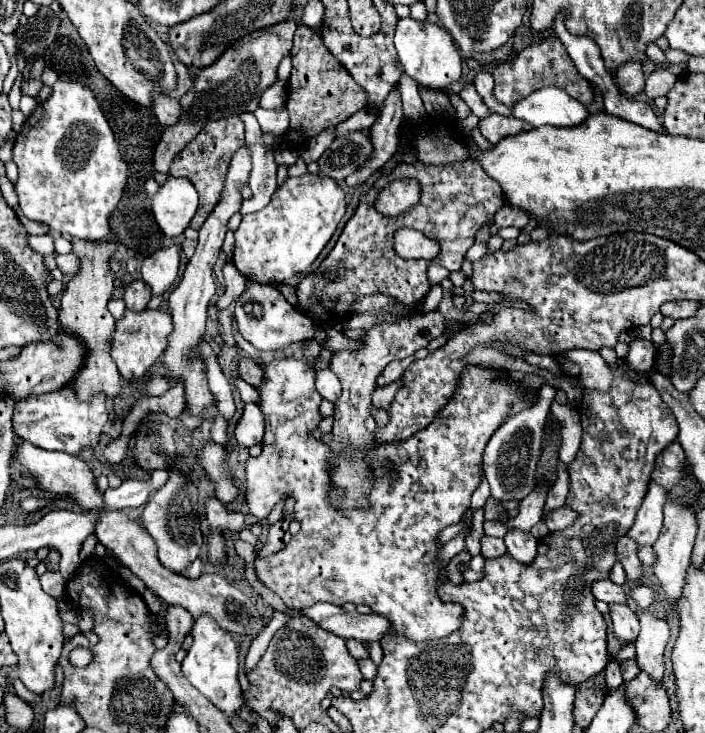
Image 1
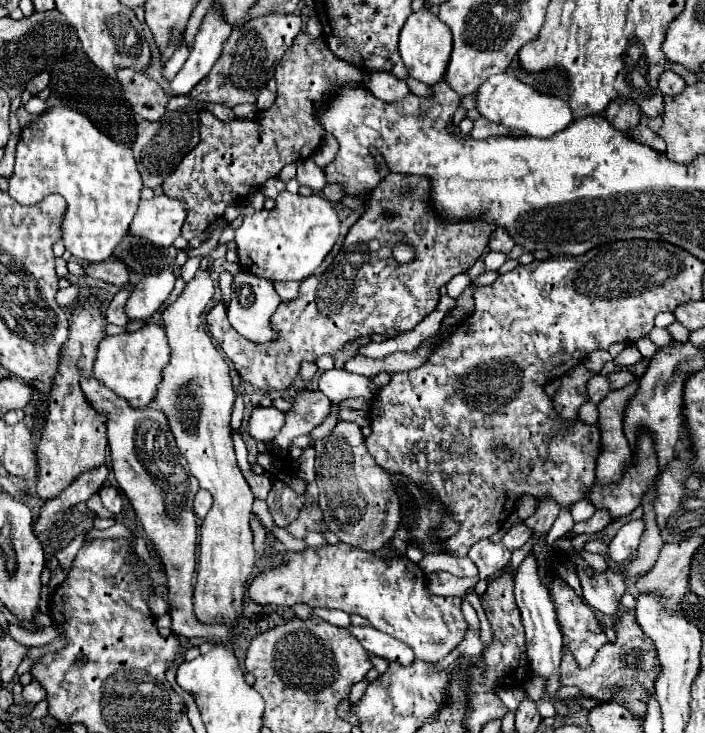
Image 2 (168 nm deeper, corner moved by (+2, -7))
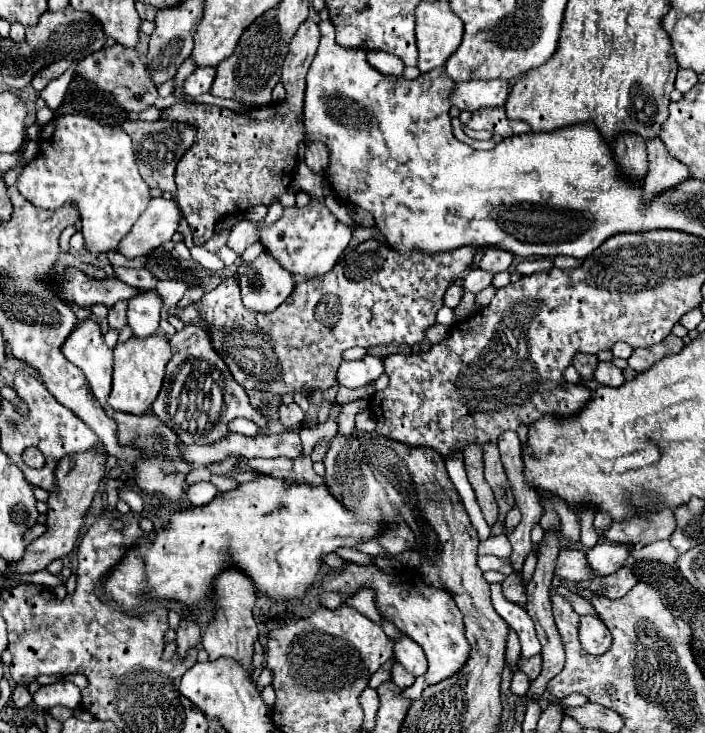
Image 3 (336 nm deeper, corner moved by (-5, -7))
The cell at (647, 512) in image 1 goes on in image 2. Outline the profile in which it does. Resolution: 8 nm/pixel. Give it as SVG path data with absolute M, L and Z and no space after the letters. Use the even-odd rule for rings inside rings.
M634 520L624 524L618 534L612 538L612 542L608 544L608 560L614 564L622 564L640 544L644 532L644 522L642 520Z

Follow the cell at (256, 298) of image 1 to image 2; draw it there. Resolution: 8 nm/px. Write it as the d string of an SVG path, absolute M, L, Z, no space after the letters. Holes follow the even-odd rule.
M240 270L232 282L232 300L228 304L228 320L236 328L236 332L246 336L248 340L252 340L256 344L270 342L276 338L276 332L270 328L270 316L276 312L280 302L282 300L276 294L272 282L268 282L266 278L254 276L248 270Z

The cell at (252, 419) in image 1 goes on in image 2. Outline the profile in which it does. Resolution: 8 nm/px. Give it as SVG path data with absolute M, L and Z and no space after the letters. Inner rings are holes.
M256 408L248 424L248 434L254 440L270 442L284 426L284 418L286 418L286 412L280 412L278 408Z

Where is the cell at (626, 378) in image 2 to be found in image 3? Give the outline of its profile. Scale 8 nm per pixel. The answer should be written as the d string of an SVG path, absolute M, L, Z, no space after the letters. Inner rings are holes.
M599 362L599 364L597 364L595 380L597 380L601 386L611 386L611 388L617 388L617 386L623 386L623 384L625 384L623 370L619 370L619 368L617 368L615 364L611 364L611 362Z

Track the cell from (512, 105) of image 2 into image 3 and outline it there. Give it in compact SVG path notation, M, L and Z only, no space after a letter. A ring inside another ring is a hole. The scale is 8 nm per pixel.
M475 80L475 82L457 84L451 94L451 102L459 110L475 112L487 106L503 108L507 102L507 96L509 96L507 80Z

